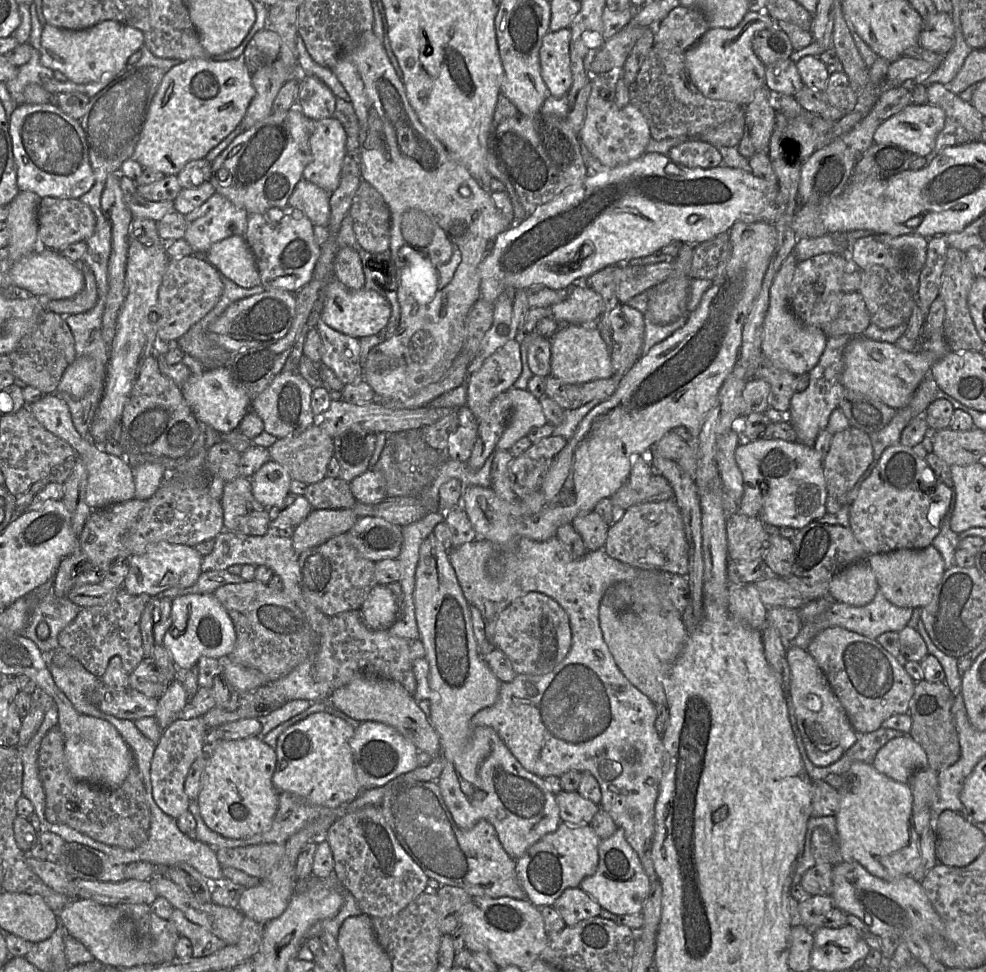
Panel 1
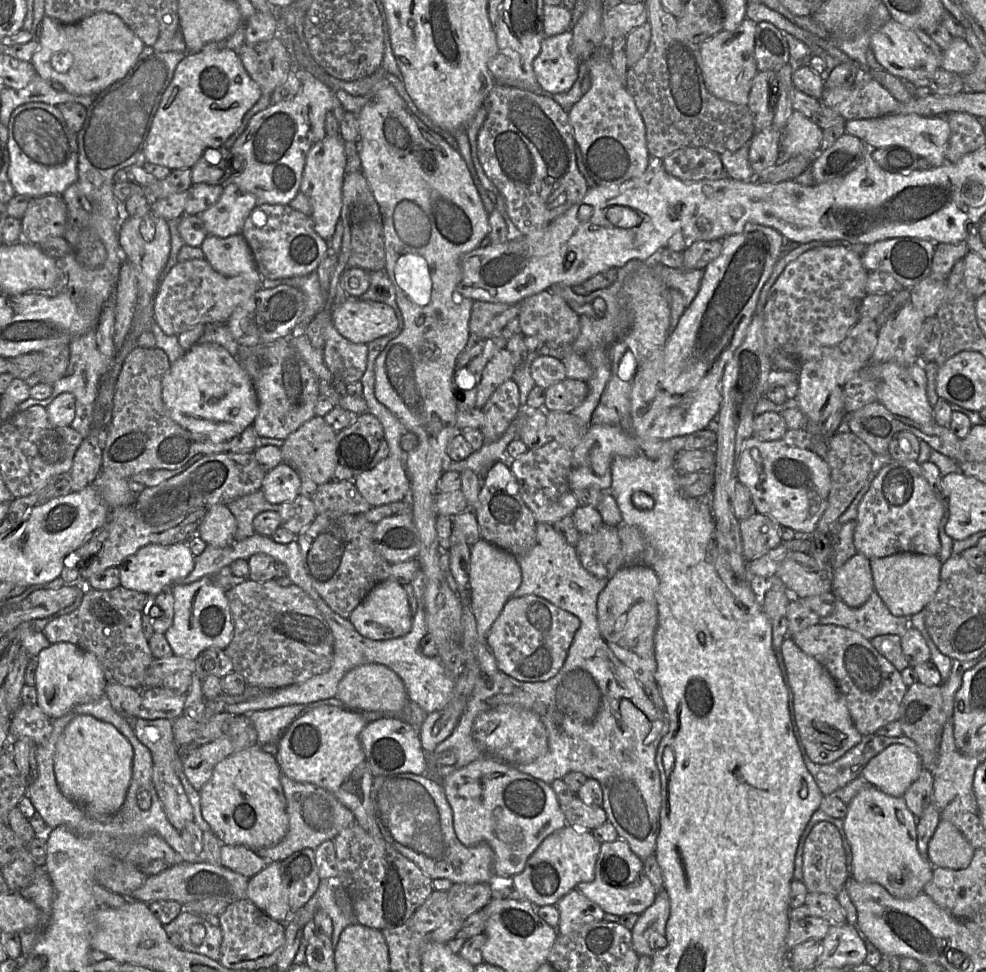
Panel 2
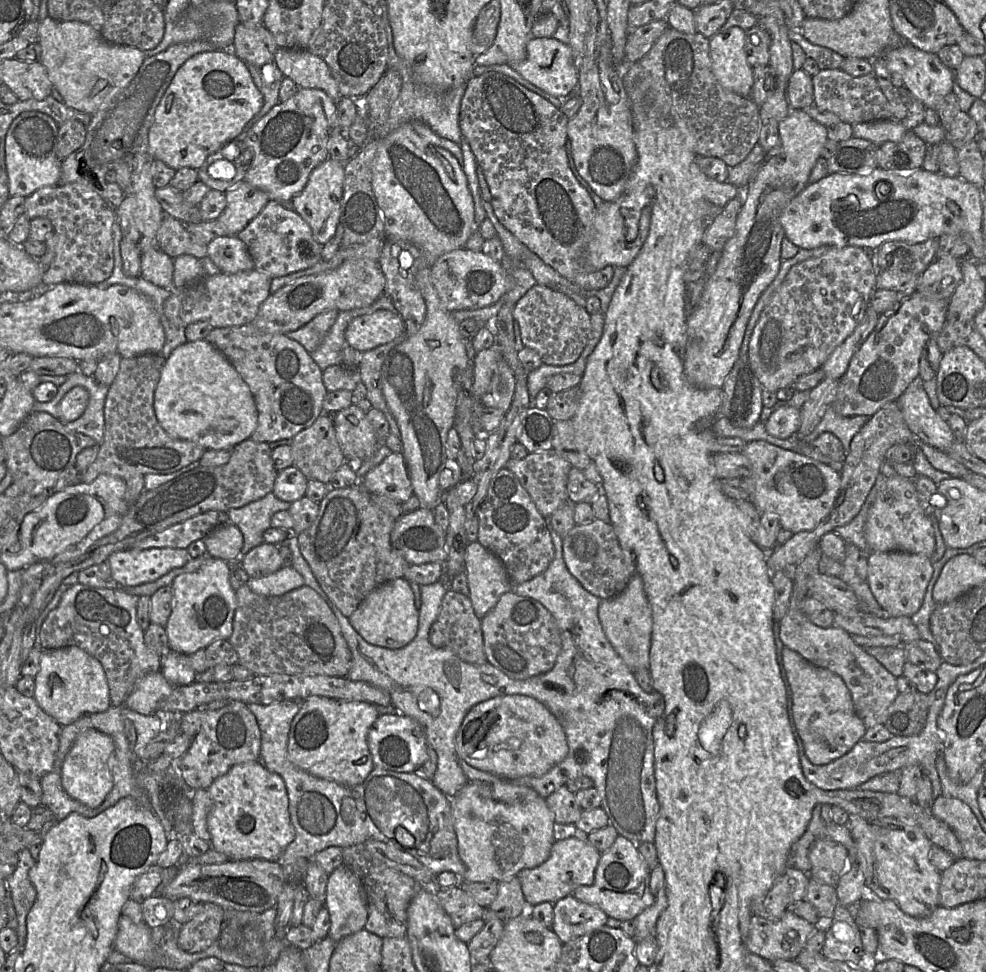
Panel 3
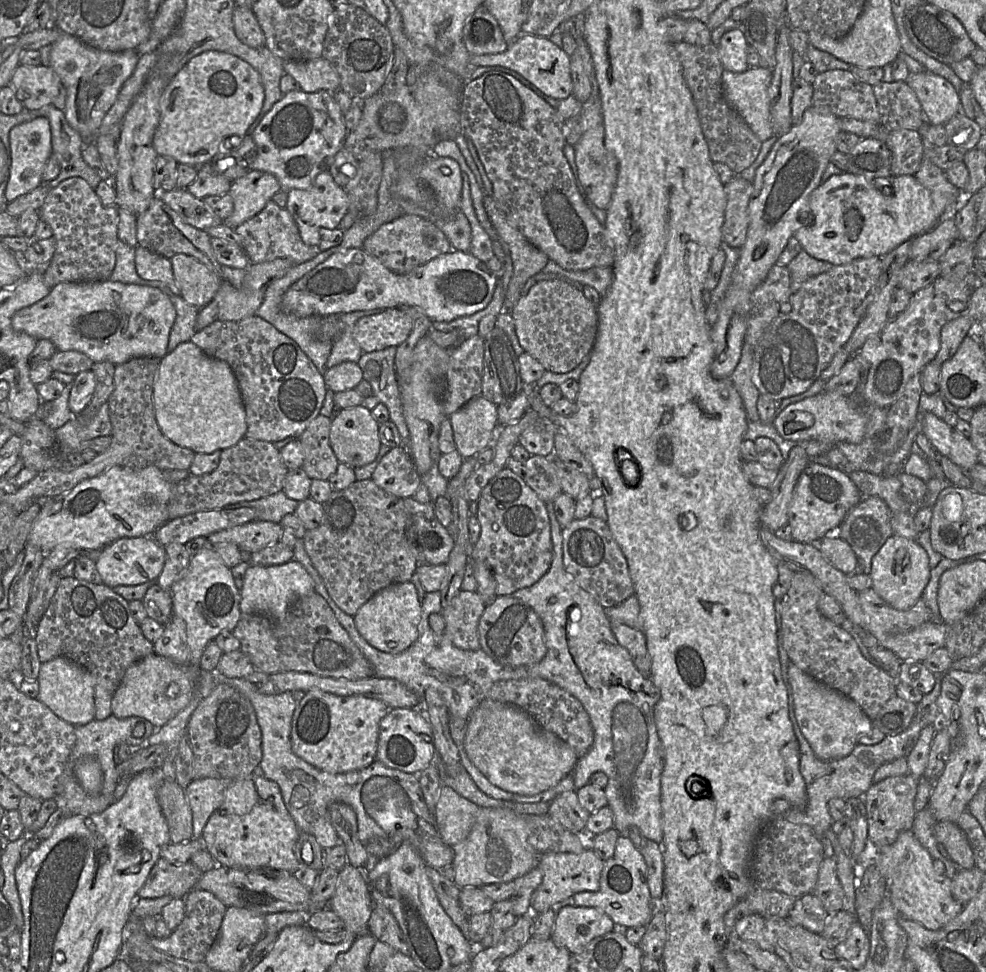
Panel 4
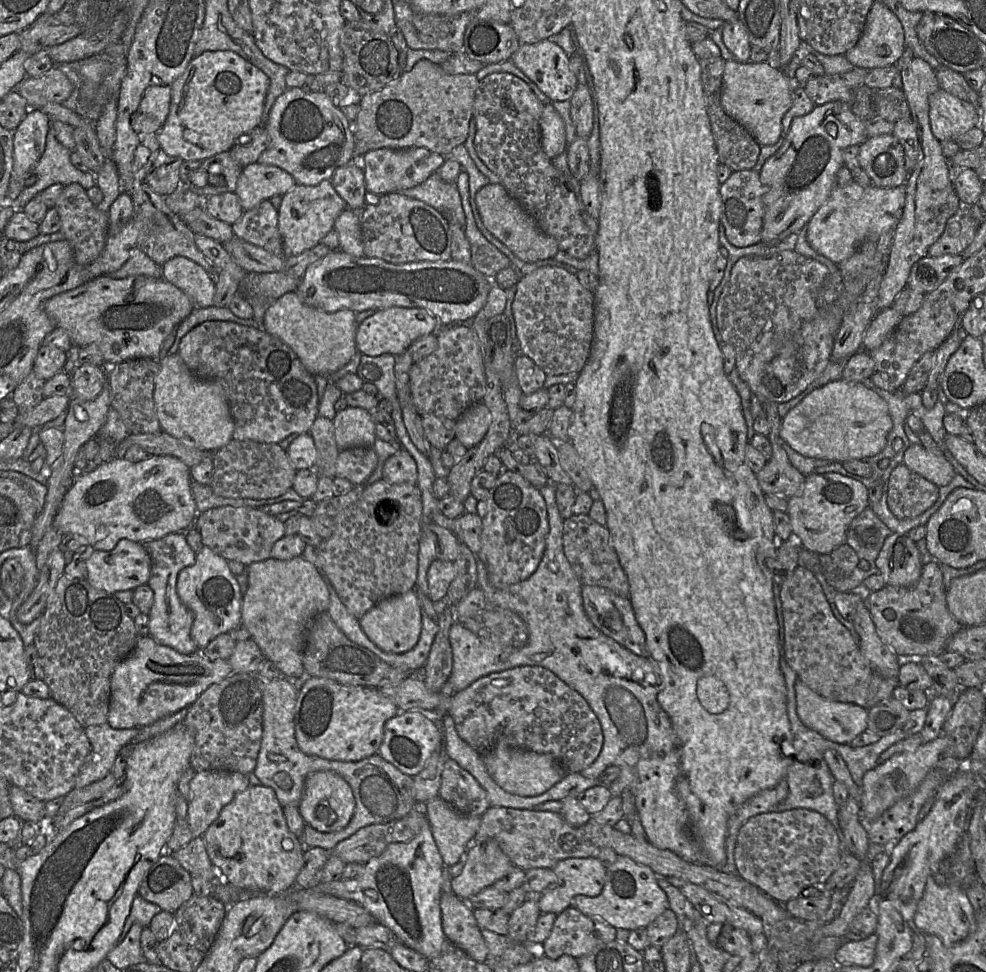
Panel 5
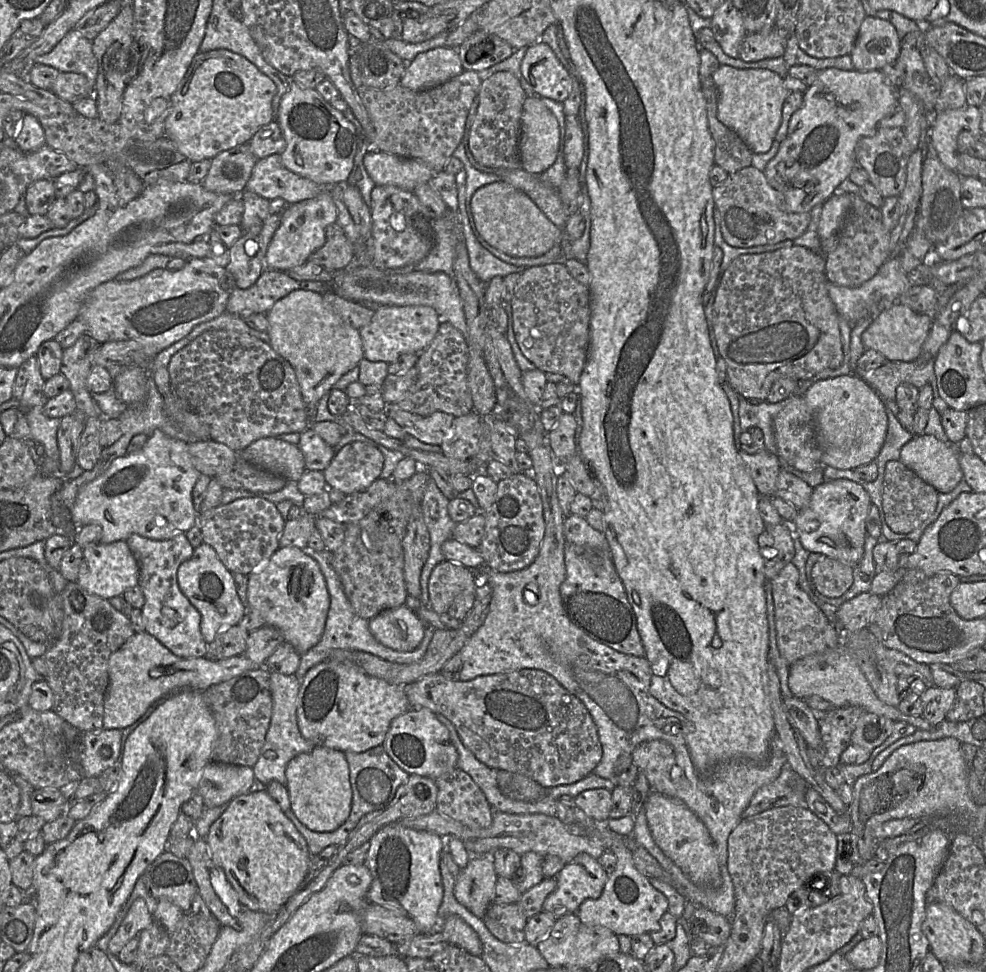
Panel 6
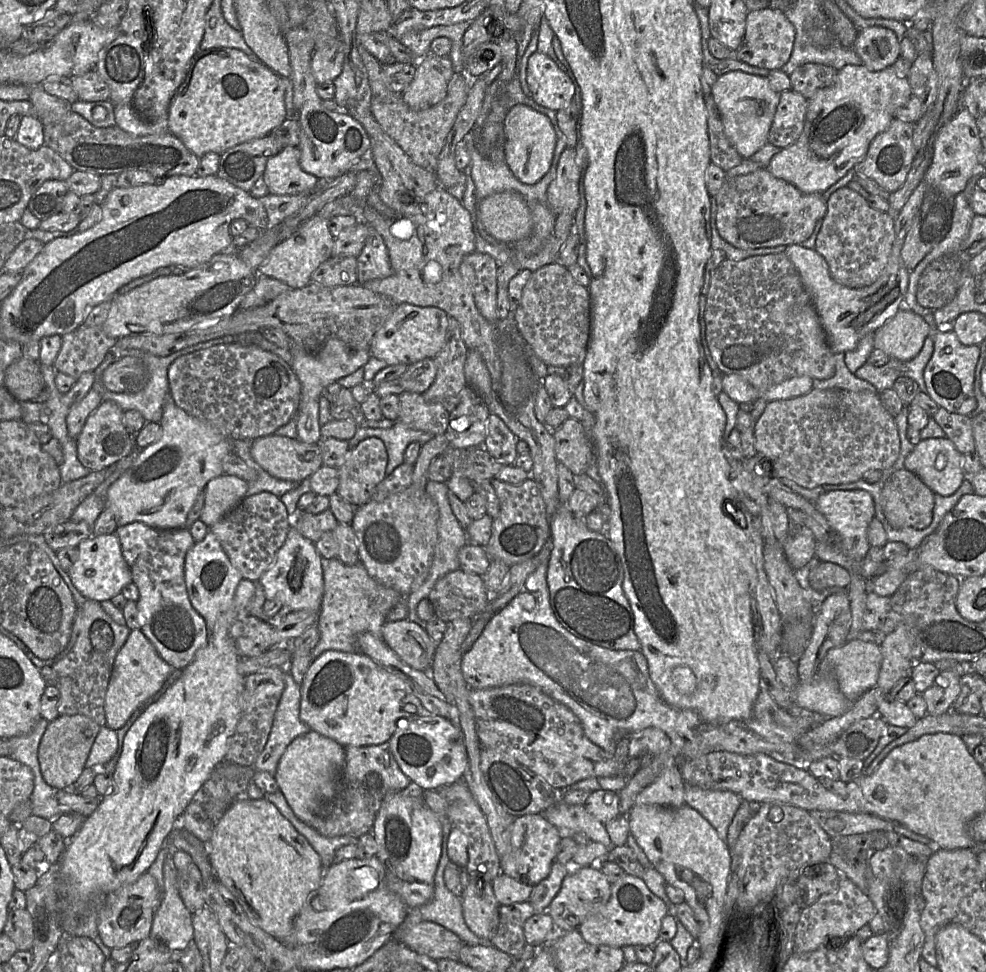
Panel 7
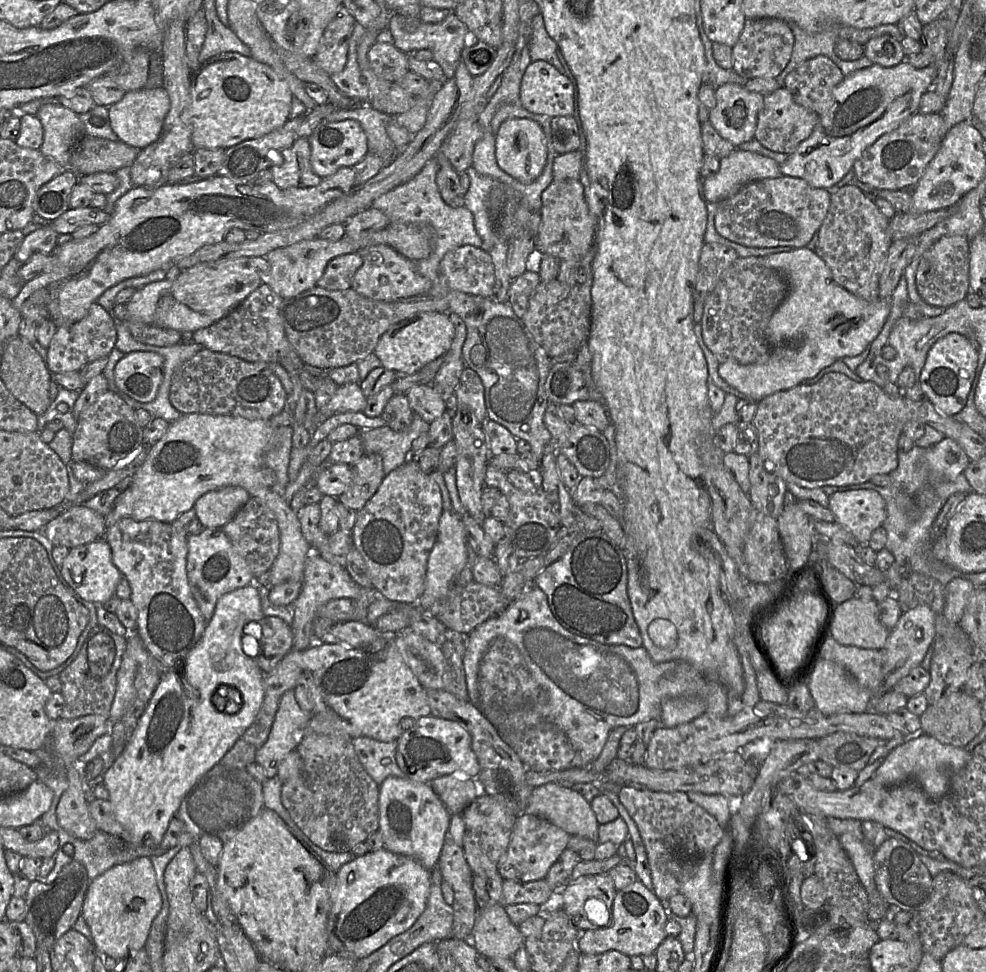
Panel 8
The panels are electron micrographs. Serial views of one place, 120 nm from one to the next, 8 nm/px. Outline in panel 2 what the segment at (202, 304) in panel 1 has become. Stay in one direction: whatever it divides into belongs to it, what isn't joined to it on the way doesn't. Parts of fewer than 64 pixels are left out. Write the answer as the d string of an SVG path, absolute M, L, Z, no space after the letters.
M205 258L178 261L160 281L154 298L154 320L167 335L179 335L197 325L226 324L237 306L260 288L243 277L220 274Z

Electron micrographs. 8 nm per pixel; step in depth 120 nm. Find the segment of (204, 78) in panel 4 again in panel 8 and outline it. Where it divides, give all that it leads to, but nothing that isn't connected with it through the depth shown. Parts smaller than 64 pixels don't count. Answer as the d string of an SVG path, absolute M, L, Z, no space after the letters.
M226 52L215 55L190 73L190 124L195 149L228 149L282 128L291 112L293 94L271 67Z

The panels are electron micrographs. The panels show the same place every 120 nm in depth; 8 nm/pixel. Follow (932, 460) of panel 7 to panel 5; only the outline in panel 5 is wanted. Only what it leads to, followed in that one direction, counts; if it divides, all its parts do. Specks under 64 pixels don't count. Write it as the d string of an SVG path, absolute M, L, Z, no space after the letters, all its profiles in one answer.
M910 444L904 452L903 464L938 487L946 486L956 475L944 455L936 455L922 444Z

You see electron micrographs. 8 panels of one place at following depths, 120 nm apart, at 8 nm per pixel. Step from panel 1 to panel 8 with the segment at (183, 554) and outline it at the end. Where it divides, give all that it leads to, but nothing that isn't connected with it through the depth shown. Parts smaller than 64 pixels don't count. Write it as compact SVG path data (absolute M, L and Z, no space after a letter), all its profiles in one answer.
M104 538L70 549L60 566L60 571L66 582L81 598L95 604L103 604L113 597L123 577L113 563L111 547Z

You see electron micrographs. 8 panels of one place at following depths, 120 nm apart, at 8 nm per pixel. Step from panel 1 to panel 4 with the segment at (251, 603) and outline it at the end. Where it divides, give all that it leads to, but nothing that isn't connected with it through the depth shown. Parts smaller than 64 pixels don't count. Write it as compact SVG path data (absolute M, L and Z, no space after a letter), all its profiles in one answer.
M315 591L297 598L282 618L241 613L232 632L254 669L269 676L287 671L348 680L375 676L370 662L349 637L326 600Z

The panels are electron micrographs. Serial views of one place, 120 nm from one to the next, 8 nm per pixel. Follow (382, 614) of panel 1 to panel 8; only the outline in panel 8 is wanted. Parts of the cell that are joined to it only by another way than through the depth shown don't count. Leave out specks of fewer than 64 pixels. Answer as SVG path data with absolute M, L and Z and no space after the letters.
M409 626L392 635L404 661L424 689L443 689L445 662L440 646L417 634Z

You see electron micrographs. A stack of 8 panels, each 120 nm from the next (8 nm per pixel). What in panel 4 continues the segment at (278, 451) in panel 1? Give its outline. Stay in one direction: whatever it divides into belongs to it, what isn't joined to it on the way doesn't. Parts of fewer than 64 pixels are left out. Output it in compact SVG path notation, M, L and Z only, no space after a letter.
M318 414L298 438L304 451L302 469L310 479L328 480L338 461L330 444L332 419Z

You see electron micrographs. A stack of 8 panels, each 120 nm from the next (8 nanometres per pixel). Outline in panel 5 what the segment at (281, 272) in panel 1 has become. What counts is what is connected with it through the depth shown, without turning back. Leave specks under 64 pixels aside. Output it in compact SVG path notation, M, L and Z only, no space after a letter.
M264 200L256 207L244 211L232 227L236 237L276 256L284 257L283 241L278 227L278 210L270 200Z

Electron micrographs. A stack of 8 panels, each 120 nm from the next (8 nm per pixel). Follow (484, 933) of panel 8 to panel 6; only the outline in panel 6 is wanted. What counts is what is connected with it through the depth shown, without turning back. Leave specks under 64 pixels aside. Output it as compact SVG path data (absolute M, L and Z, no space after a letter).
M490 855L470 856L468 864L456 877L456 900L482 919L493 903L497 878Z

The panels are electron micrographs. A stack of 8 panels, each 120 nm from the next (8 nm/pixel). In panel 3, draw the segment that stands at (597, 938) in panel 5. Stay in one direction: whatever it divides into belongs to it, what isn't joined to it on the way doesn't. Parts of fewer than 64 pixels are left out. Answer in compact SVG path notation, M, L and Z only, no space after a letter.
M570 894L554 903L551 928L564 944L606 925L607 919L601 909Z

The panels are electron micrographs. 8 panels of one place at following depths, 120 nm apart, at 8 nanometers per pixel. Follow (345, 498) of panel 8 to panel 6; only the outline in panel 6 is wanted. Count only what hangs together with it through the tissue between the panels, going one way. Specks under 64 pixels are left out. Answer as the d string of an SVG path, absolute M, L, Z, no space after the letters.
M355 441L335 453L323 473L328 486L349 495L379 479L383 466L384 456L378 448Z

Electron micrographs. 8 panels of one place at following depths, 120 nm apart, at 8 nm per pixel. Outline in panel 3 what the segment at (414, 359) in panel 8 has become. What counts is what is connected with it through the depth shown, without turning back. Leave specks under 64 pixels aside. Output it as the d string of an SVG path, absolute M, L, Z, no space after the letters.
M376 310L357 316L345 330L347 344L360 352L374 349L405 334L405 323L396 311Z

